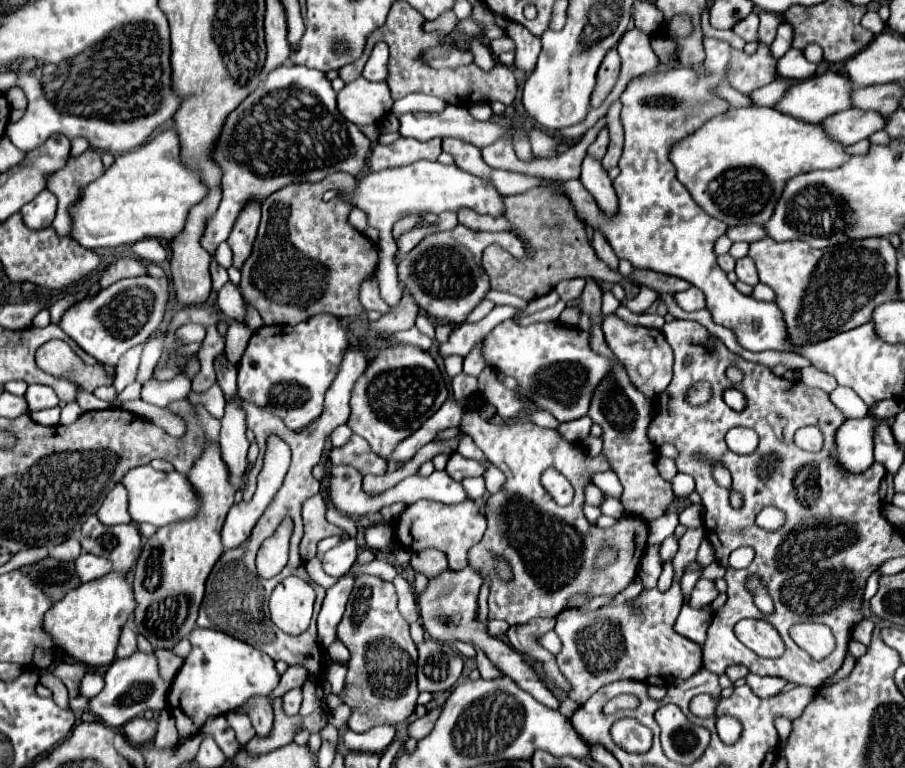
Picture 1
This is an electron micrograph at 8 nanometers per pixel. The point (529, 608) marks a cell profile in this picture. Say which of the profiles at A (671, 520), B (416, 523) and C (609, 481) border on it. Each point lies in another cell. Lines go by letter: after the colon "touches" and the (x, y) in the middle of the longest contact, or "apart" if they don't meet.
A: touches (647, 533)
B: touches (479, 540)
C: touches (598, 472)

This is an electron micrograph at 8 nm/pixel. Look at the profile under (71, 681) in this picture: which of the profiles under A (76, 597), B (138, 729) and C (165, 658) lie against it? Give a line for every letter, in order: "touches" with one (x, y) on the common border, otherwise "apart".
A: touches (82, 662)
B: apart
C: apart

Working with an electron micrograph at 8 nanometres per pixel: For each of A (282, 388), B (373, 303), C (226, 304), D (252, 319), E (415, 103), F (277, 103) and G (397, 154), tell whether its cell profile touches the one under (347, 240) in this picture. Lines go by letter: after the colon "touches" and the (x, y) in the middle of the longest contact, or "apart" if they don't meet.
A: touches (306, 319)
B: touches (359, 292)
C: touches (240, 293)
D: touches (256, 310)
E: apart
F: touches (312, 182)
G: apart

